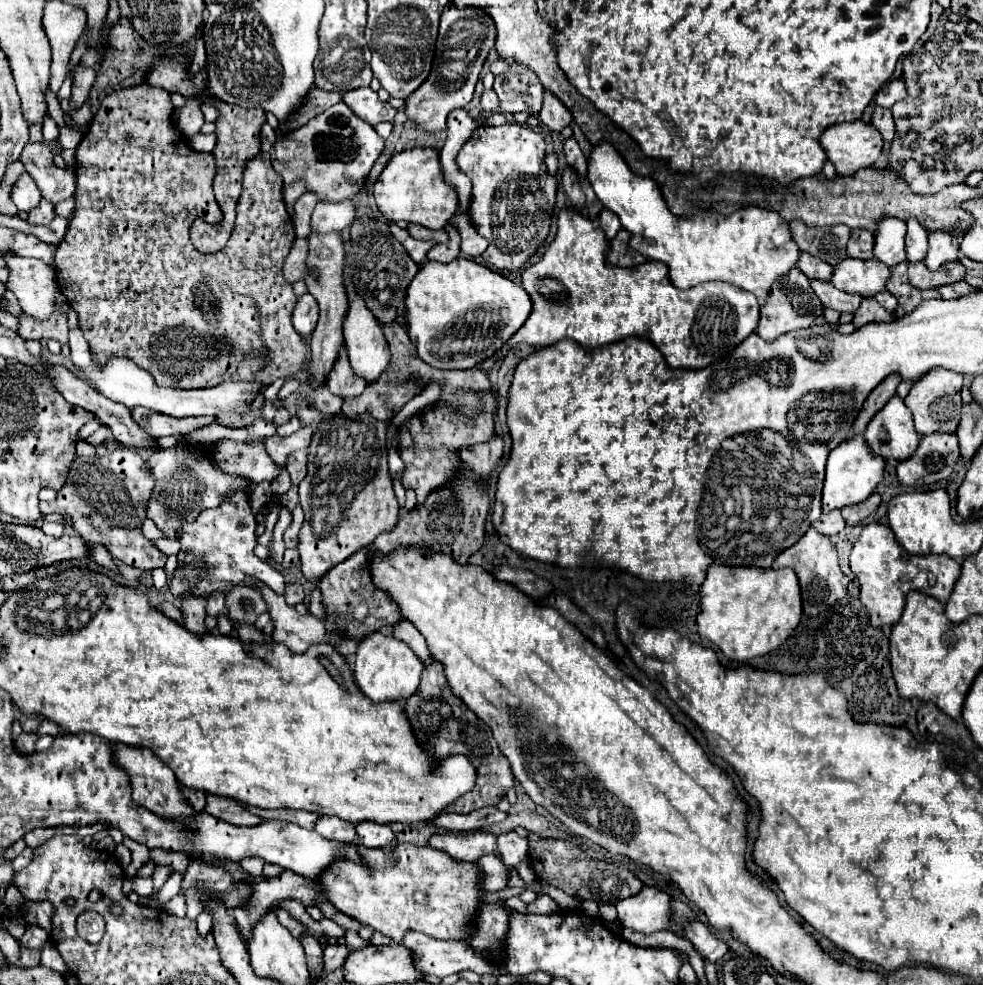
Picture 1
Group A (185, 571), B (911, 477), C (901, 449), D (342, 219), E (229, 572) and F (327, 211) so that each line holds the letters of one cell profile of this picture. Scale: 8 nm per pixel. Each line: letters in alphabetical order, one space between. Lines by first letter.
A E
B
C
D F

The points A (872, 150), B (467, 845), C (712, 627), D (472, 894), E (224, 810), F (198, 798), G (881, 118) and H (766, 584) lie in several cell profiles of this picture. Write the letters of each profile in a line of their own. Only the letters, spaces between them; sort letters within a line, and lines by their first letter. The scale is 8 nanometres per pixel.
A
B
C H
D
E
F
G

